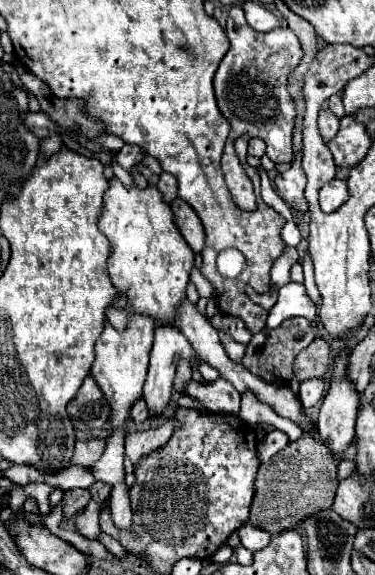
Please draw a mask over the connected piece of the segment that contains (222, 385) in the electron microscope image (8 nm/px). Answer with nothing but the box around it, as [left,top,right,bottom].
[182,377,240,415]

